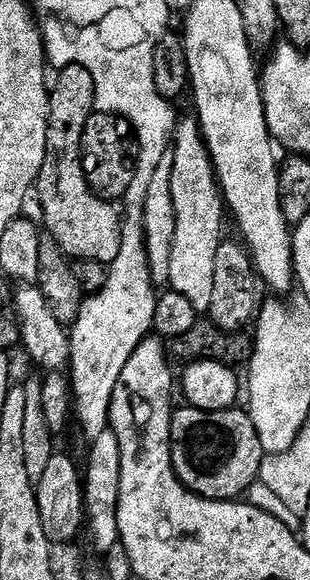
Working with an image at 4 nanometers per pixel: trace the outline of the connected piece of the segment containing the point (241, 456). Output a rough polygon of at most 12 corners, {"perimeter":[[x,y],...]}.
{"perimeter":[[239,407],[176,408],[171,458],[186,489],[242,498],[265,456]]}

